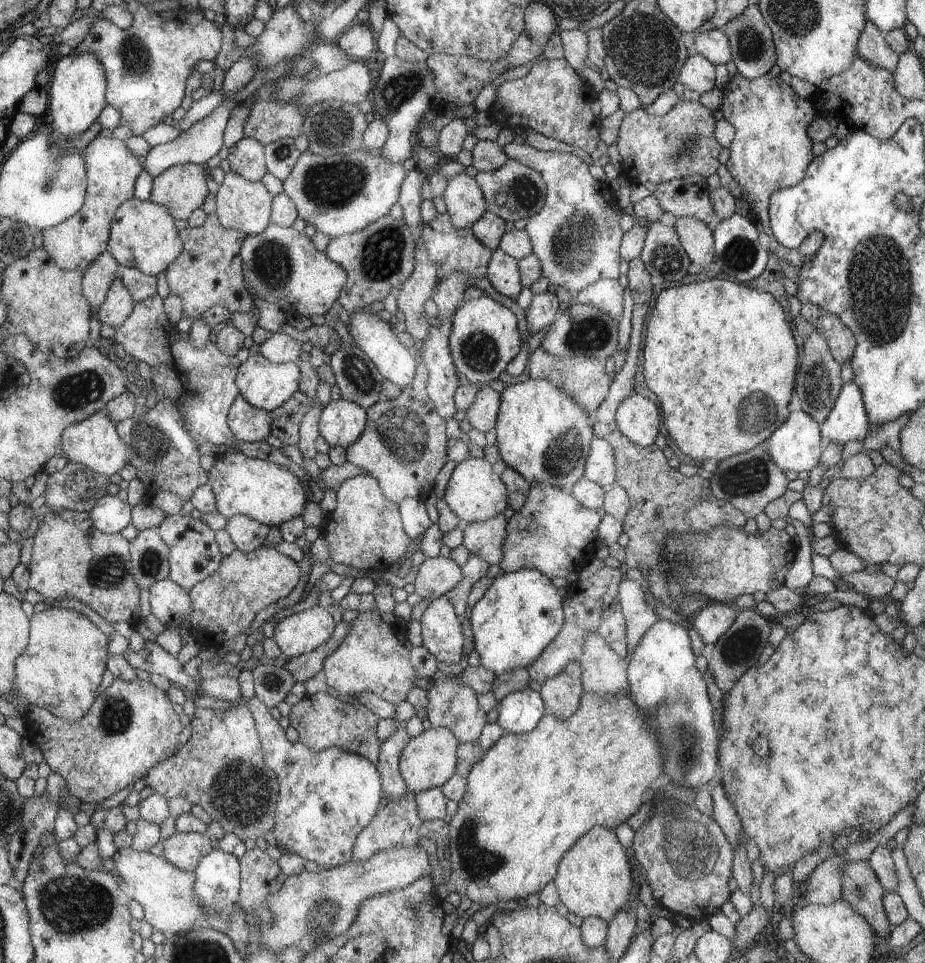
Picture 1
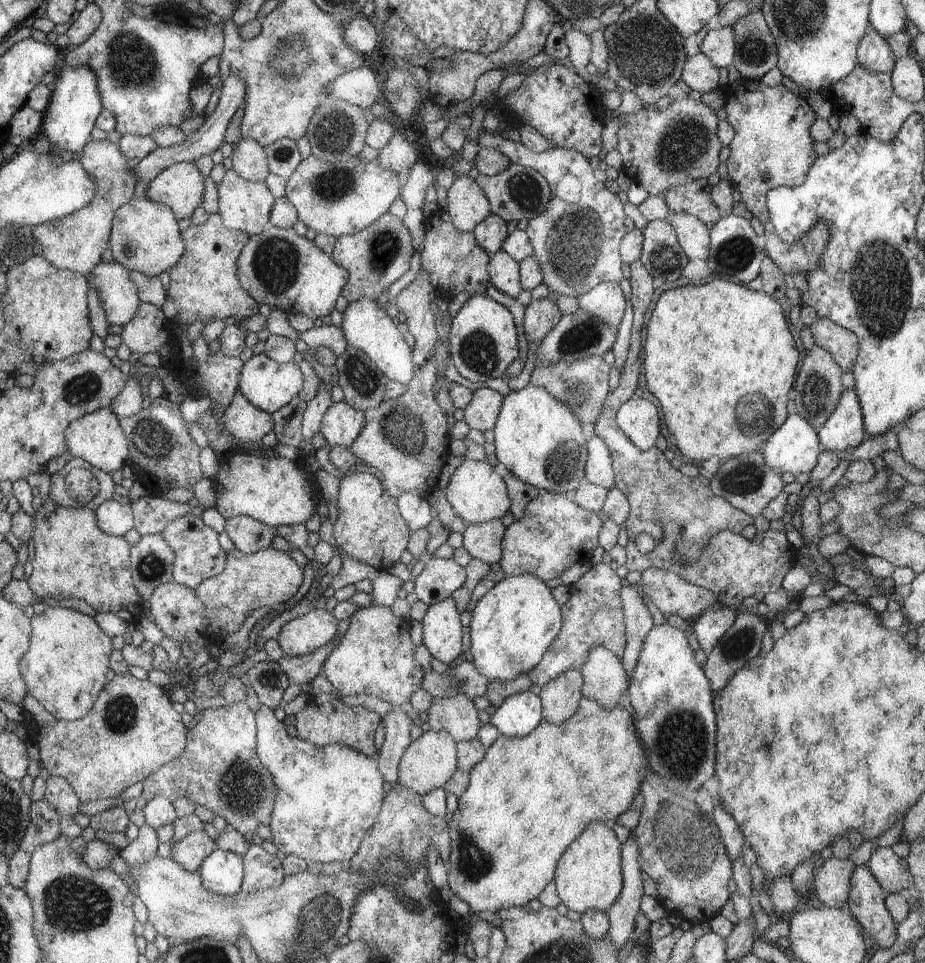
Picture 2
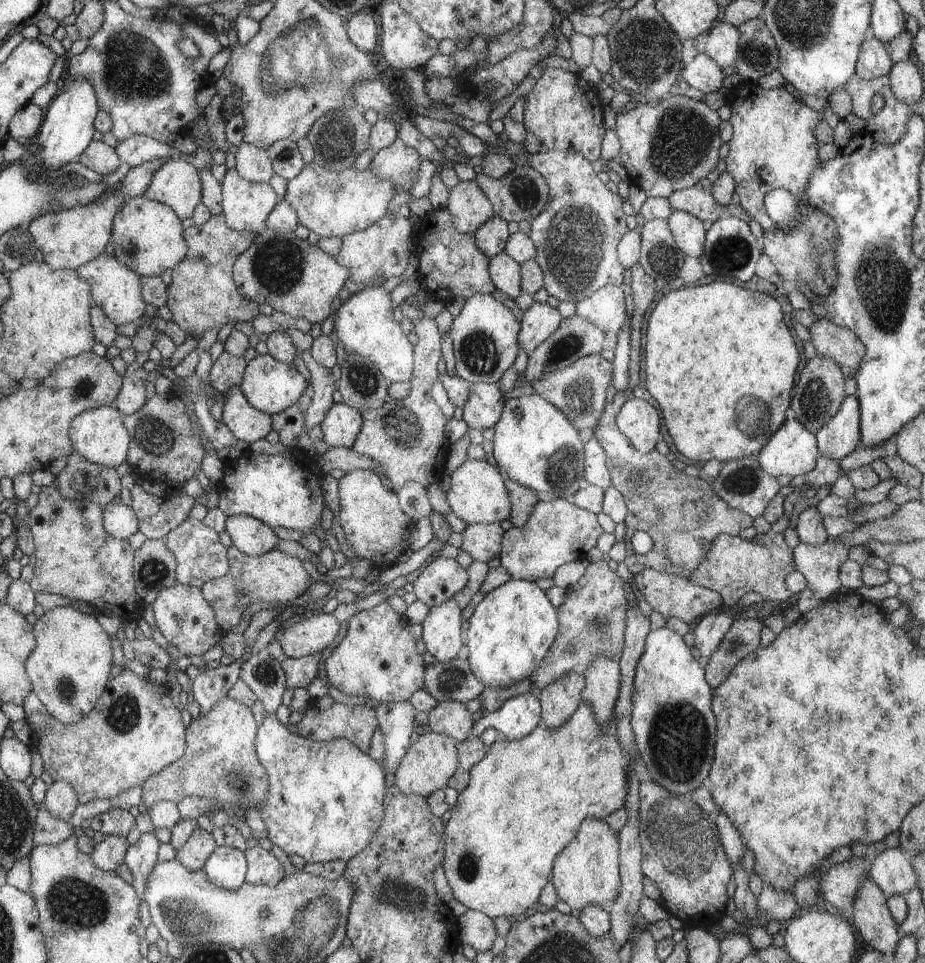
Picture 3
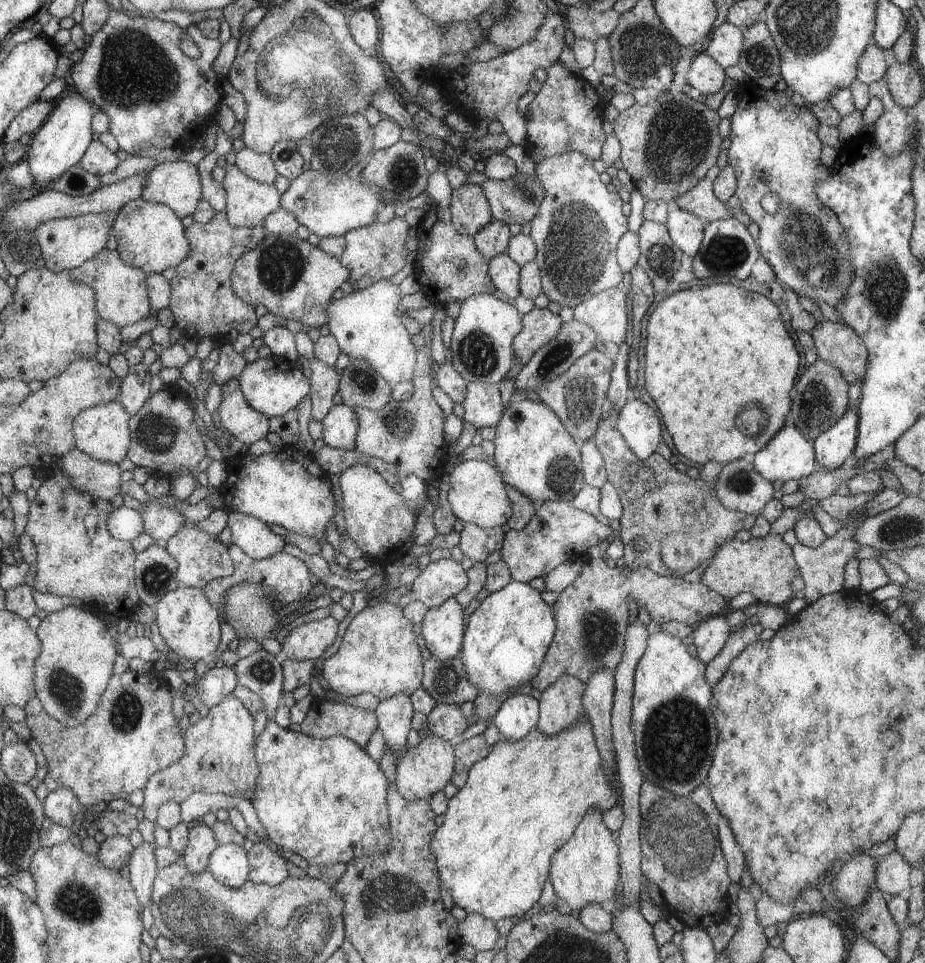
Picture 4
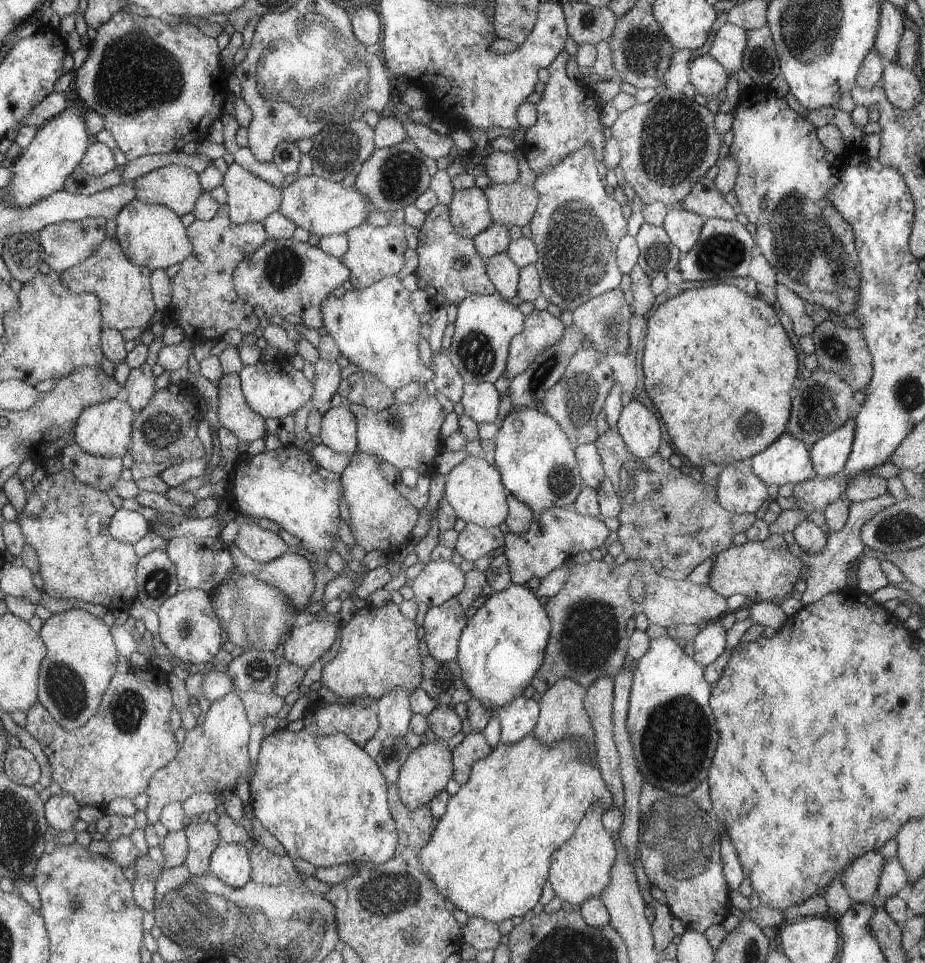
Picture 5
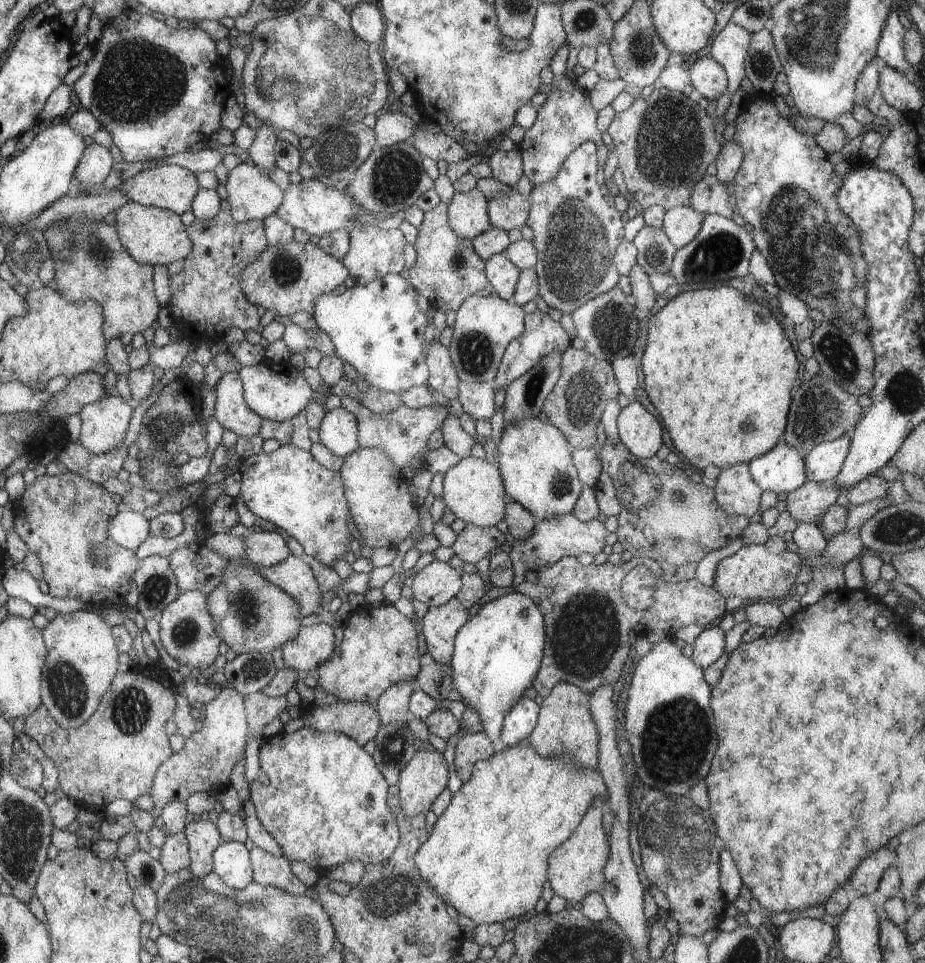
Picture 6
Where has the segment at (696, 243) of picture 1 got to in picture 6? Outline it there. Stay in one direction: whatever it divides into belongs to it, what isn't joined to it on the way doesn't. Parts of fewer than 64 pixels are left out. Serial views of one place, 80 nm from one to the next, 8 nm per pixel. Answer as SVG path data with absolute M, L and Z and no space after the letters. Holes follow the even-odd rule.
M690 204L667 210L663 218L663 231L677 248L688 244L698 234L704 215Z

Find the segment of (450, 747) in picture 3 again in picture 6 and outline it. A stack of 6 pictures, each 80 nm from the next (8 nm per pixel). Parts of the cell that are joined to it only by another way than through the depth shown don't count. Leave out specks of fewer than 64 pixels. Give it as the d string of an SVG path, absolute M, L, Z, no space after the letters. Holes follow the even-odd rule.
M416 751L399 774L399 797L408 818L425 814L443 794L448 782L448 766L438 751Z

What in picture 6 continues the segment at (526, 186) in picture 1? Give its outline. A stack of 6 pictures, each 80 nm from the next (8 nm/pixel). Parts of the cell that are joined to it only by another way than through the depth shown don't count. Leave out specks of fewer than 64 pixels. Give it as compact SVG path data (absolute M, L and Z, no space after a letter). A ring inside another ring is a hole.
M516 188L512 189L508 196L490 200L487 207L491 226L506 232L525 226L531 210L530 197L522 196Z

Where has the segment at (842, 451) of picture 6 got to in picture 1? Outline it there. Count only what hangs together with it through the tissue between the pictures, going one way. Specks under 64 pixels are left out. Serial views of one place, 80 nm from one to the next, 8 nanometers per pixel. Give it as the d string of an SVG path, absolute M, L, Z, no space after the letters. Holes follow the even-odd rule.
M848 382L843 385L826 421L820 425L822 437L826 442L845 446L850 440L862 442L869 430L868 412L860 386L856 382Z

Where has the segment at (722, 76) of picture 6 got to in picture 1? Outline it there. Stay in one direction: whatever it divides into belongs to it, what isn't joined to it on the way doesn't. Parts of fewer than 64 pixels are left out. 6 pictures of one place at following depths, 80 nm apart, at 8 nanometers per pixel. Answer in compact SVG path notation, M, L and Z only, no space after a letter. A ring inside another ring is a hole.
M700 54L688 57L680 70L680 74L678 74L678 82L682 83L685 89L697 91L701 94L708 92L715 87L715 79L715 66Z

